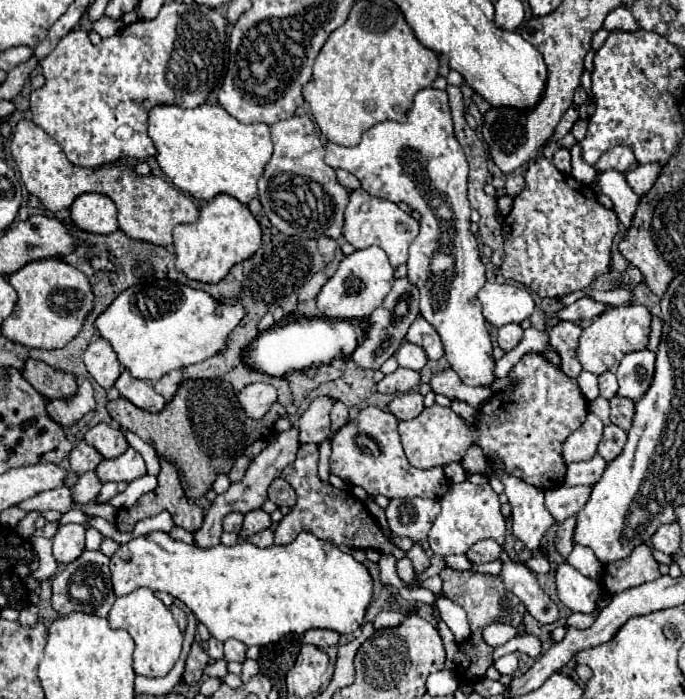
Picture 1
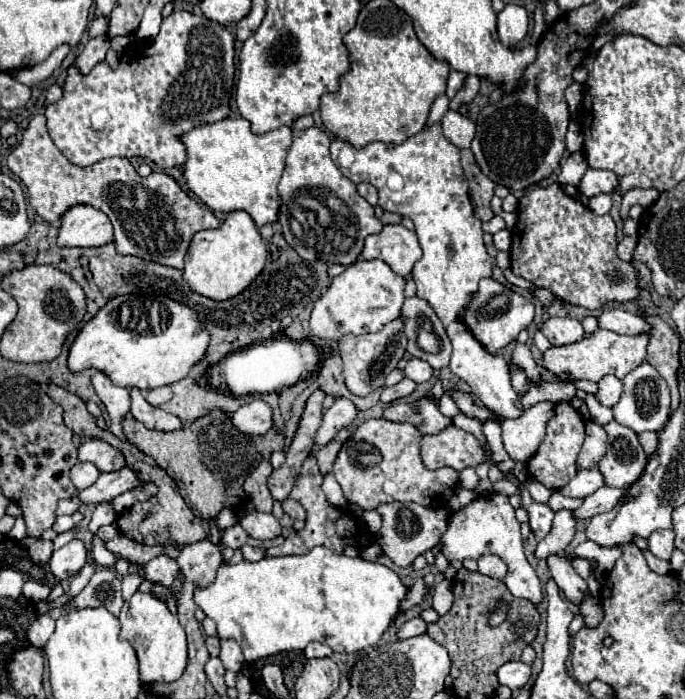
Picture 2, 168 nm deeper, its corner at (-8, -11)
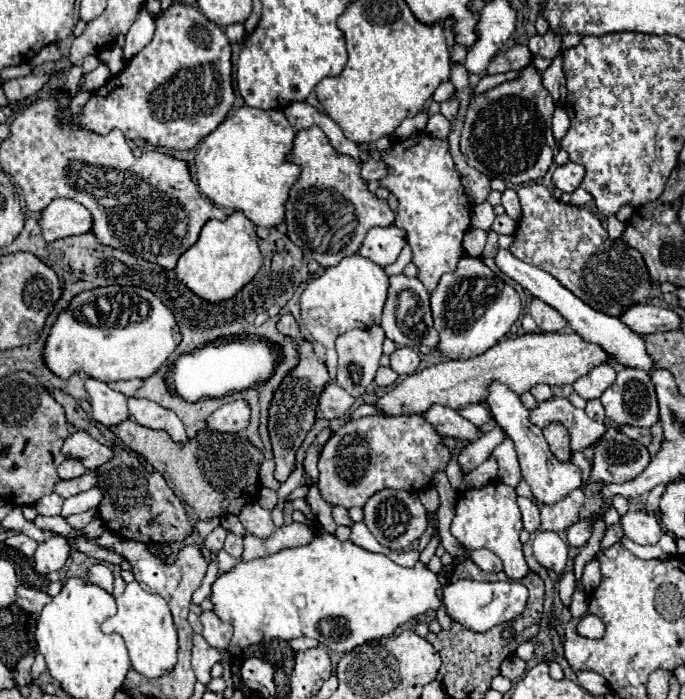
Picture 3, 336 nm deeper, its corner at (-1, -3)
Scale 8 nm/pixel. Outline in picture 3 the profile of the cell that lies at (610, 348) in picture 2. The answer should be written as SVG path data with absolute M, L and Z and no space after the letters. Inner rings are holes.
M532 333L522 335L514 339L498 341L492 349L486 353L472 357L472 359L450 359L442 361L438 365L432 365L424 371L416 371L408 375L402 383L392 387L388 393L384 393L374 405L386 415L422 415L432 405L444 405L452 409L464 409L474 403L482 403L488 397L488 387L498 381L510 387L516 395L522 395L530 391L538 383L546 383L550 387L554 385L566 385L574 383L578 377L586 375L592 367L604 363L608 355L594 343L588 343L580 339L580 335L570 333Z

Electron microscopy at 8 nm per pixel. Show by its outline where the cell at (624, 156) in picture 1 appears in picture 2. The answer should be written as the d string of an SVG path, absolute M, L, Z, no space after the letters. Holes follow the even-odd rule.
M589 169L579 183L579 191L587 197L595 197L599 193L613 193L617 185L619 185L619 177L613 171Z

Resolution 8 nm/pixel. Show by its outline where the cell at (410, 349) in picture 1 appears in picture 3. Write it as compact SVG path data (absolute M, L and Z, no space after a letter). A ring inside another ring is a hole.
M396 347L396 351L390 355L390 367L398 375L410 375L418 369L420 363L420 353L414 351L412 347Z

